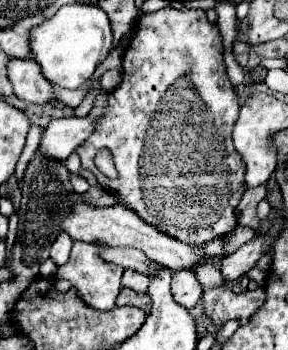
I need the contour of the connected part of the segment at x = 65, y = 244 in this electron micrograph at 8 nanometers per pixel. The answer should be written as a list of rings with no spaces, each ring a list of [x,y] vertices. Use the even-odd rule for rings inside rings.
[[[59,233],[59,237],[55,239],[53,247],[51,247],[51,259],[55,265],[63,265],[69,259],[69,251],[71,251],[71,237],[67,237],[67,233]]]

